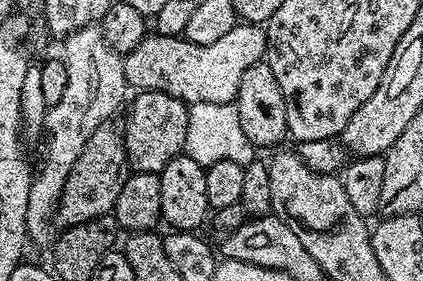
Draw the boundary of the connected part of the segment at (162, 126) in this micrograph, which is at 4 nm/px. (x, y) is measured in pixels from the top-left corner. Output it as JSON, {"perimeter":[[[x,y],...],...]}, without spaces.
{"perimeter":[[[140,91],[137,96],[122,122],[124,148],[129,164],[136,171],[159,173],[175,155],[184,151],[188,107],[183,99],[176,99],[164,91]]]}

